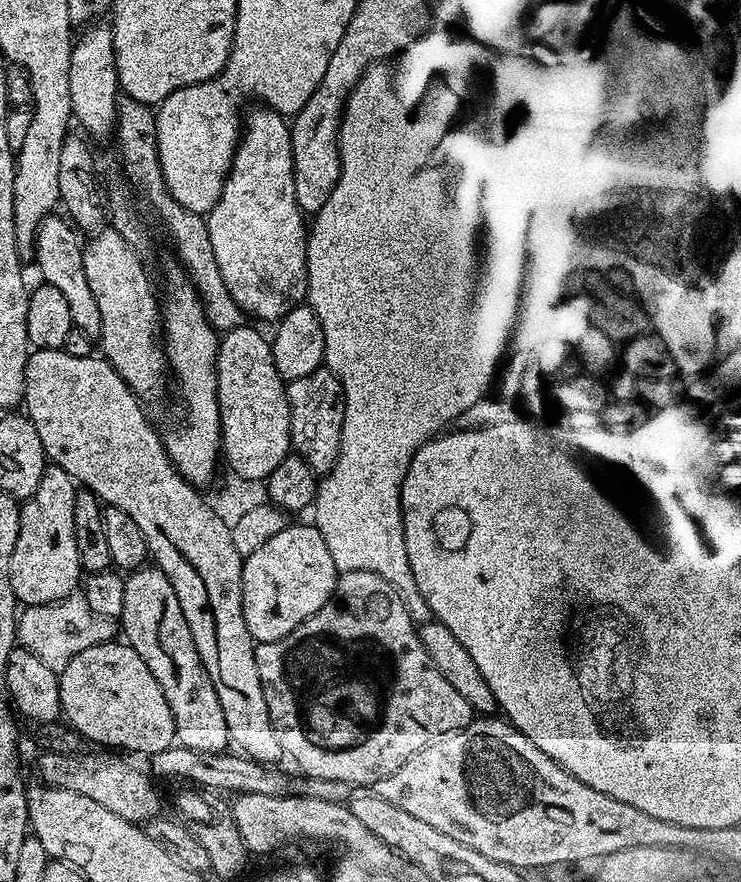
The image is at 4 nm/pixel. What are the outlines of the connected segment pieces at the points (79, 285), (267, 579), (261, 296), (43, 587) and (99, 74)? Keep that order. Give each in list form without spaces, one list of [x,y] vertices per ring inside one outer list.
[[[53,214],[46,217],[36,231],[34,256],[35,259],[40,259],[43,283],[54,286],[65,296],[66,303],[70,306],[73,328],[82,330],[88,337],[96,338],[100,334],[101,319],[98,315],[98,302],[94,302],[94,294],[86,283],[86,270],[82,266],[84,249],[79,238],[81,239],[77,229],[63,215]]]
[[[289,523],[270,542],[262,542],[258,550],[244,557],[242,570],[242,614],[246,618],[246,626],[250,630],[256,644],[274,642],[278,638],[286,638],[290,630],[302,626],[306,618],[310,618],[322,606],[326,606],[336,590],[336,567],[334,558],[330,558],[330,550],[326,550],[326,538],[316,529],[315,523]]]
[[[260,110],[264,112],[252,112],[242,124],[242,135],[236,146],[236,153],[232,159],[232,168],[228,171],[228,180],[222,186],[222,194],[218,202],[206,213],[206,223],[210,234],[210,246],[214,250],[214,262],[218,264],[218,270],[222,274],[222,282],[226,284],[226,290],[230,290],[230,298],[239,306],[240,311],[249,317],[257,316],[260,320],[272,320],[278,322],[291,308],[295,308],[308,294],[308,233],[305,213],[301,212],[294,198],[294,176],[292,174],[292,130],[289,121],[278,112]]]
[[[49,463],[38,490],[20,506],[18,540],[10,558],[10,586],[21,605],[56,604],[77,591],[82,580],[78,542],[74,542],[74,498],[78,485],[66,470]]]
[[[89,27],[75,37],[70,54],[70,102],[75,123],[85,128],[89,137],[113,135],[116,126],[118,89],[111,27]]]

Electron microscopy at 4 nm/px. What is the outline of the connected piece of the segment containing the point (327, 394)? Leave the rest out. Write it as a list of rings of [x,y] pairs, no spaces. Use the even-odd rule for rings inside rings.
[[[321,366],[314,374],[287,381],[286,398],[290,406],[291,451],[312,469],[313,473],[326,474],[334,466],[340,453],[344,395],[336,375]]]

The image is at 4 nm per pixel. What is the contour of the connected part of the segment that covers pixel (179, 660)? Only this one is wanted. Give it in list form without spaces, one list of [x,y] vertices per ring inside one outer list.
[[[141,566],[127,573],[124,582],[124,601],[119,623],[124,623],[123,639],[150,666],[150,674],[158,678],[158,686],[162,686],[162,694],[166,694],[166,702],[174,714],[176,723],[176,740],[179,747],[188,748],[191,752],[219,752],[229,747],[226,714],[222,714],[222,702],[218,702],[218,694],[214,690],[214,682],[210,682],[210,674],[206,674],[206,666],[202,666],[202,658],[194,646],[194,638],[190,634],[190,626],[186,626],[186,618],[182,618],[182,606],[178,606],[178,594],[174,594],[174,586],[170,586],[170,578],[162,574],[155,566]]]

